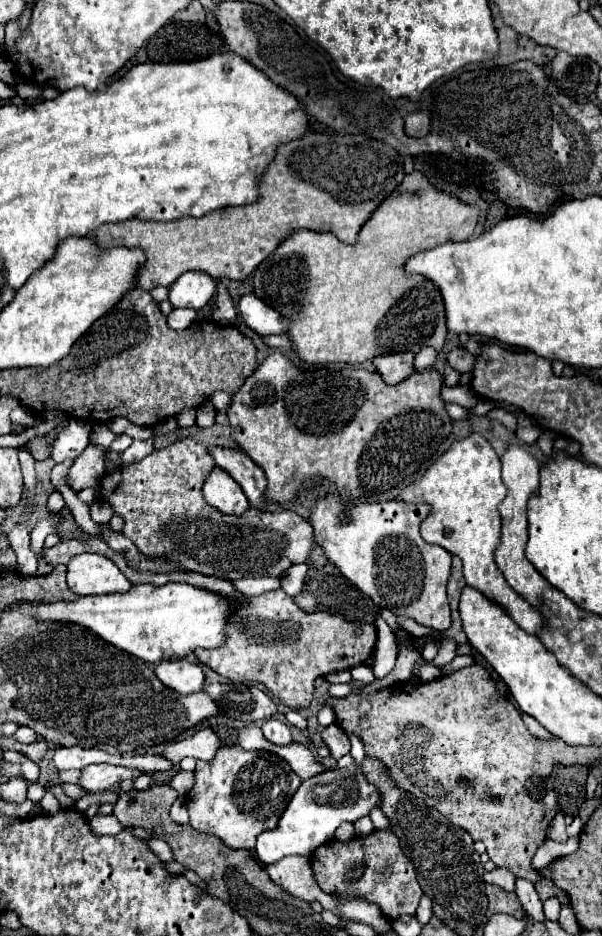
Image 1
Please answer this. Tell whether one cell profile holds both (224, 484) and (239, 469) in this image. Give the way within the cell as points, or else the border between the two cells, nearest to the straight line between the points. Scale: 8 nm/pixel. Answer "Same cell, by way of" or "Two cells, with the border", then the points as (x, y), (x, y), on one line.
Two cells, with the border (215, 466), (229, 473), (240, 484), (250, 502), (251, 508)

